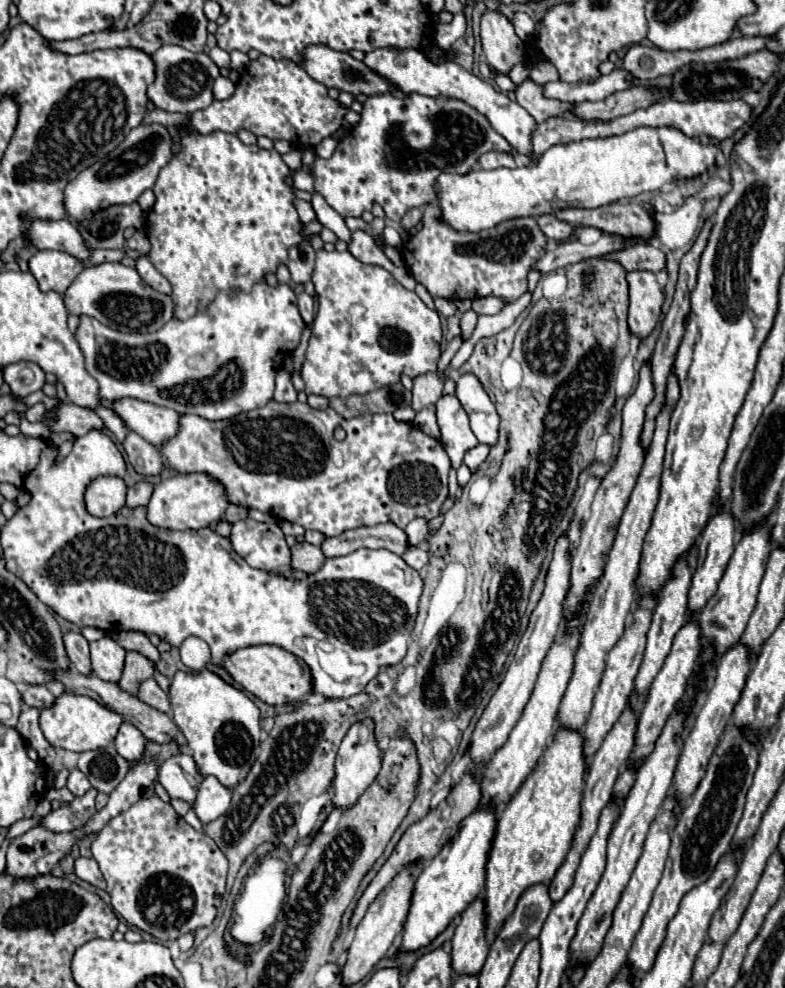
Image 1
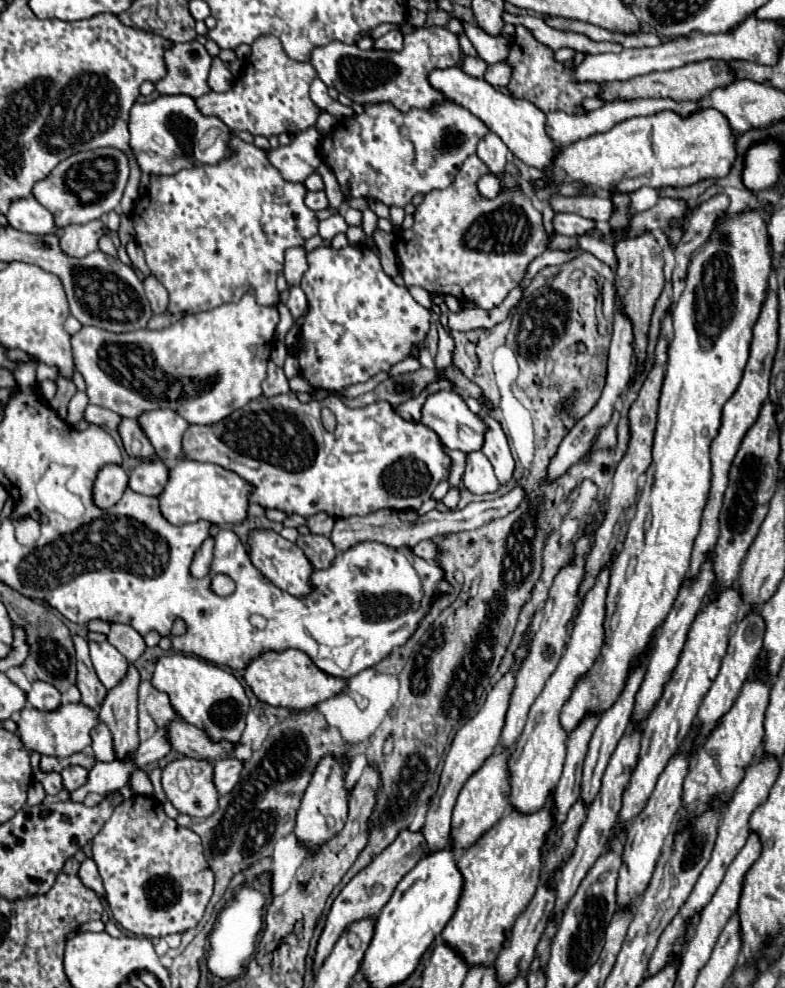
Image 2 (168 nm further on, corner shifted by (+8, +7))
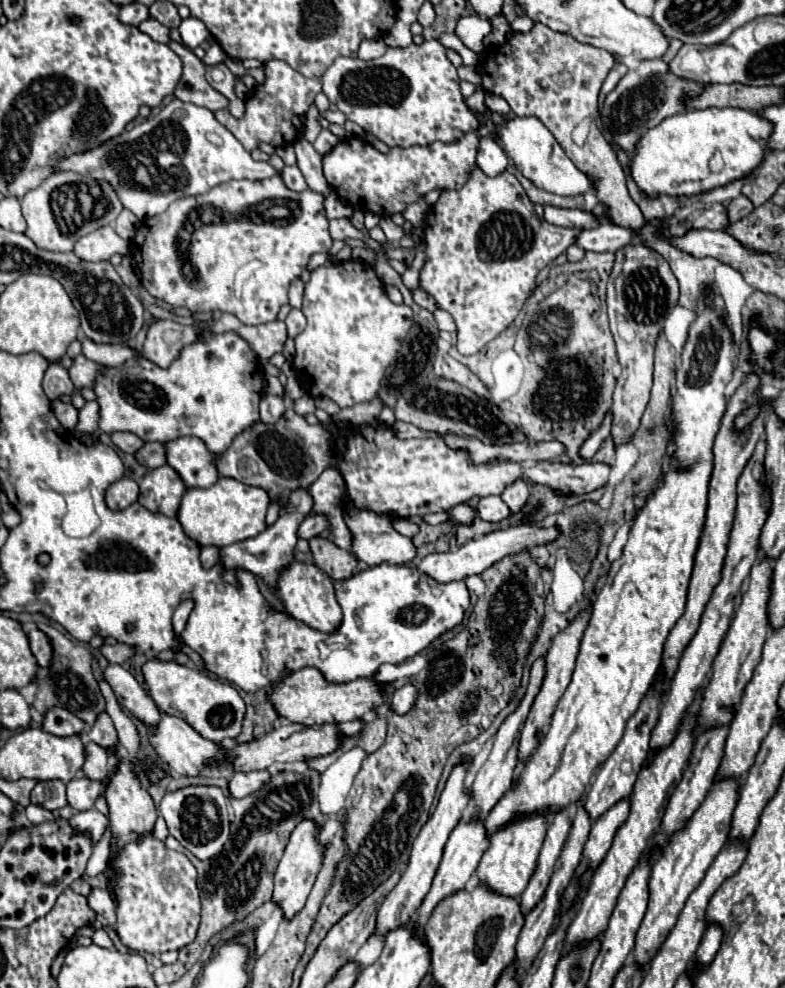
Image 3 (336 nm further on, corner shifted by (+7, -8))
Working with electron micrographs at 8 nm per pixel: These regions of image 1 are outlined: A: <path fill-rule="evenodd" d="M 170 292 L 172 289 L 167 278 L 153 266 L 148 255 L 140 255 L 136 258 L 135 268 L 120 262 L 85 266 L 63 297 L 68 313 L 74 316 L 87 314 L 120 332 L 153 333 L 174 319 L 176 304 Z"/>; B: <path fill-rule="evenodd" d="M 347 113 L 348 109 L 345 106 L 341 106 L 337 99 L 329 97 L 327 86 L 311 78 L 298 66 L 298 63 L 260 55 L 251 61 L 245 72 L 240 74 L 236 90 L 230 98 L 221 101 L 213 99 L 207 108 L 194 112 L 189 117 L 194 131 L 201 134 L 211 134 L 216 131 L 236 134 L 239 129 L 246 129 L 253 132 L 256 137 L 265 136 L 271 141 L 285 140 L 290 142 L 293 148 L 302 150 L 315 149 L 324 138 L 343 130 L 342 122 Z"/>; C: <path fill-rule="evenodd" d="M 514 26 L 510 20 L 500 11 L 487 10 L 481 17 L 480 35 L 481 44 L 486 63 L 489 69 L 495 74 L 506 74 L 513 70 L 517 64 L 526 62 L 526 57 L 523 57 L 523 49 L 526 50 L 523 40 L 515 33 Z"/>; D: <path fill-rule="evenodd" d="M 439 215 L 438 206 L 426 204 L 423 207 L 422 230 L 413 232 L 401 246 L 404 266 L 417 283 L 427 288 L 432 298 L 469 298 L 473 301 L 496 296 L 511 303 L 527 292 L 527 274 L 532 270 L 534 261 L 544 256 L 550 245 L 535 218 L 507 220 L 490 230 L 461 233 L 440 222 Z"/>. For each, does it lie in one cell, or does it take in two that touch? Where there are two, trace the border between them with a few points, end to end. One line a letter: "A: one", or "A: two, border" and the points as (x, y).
A: two, border (135, 268), (138, 275), (150, 287), (169, 294)
B: one
C: one
D: one

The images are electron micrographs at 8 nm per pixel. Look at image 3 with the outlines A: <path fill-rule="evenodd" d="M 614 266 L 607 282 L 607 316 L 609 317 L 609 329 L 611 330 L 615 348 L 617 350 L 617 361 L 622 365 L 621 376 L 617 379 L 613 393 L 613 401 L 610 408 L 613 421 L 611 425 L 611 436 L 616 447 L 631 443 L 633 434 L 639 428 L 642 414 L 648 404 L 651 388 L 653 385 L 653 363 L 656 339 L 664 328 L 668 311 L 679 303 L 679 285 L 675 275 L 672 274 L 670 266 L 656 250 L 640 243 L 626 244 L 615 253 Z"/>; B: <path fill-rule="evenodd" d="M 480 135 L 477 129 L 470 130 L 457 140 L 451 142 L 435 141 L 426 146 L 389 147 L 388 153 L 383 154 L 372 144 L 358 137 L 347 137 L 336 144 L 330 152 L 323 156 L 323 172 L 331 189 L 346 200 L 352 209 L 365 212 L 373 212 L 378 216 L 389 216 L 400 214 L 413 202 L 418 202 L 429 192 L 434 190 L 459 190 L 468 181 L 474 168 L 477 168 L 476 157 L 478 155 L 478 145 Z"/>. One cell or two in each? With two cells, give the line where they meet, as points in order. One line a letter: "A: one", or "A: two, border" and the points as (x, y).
A: one
B: one

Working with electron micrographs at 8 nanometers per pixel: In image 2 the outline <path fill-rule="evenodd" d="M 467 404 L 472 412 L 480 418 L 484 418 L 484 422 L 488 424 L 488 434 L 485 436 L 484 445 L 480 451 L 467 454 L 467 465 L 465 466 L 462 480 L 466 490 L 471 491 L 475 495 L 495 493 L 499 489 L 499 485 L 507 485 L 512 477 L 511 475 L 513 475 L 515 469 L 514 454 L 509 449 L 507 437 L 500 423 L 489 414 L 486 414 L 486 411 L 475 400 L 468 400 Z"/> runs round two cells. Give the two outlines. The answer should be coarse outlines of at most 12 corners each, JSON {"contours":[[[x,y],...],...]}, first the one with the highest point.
{"contours":[[[475,400],[471,408],[488,424],[482,453],[500,485],[515,469],[514,454],[500,425]],[[481,450],[467,454],[462,480],[475,495],[495,493],[500,485]]]}

